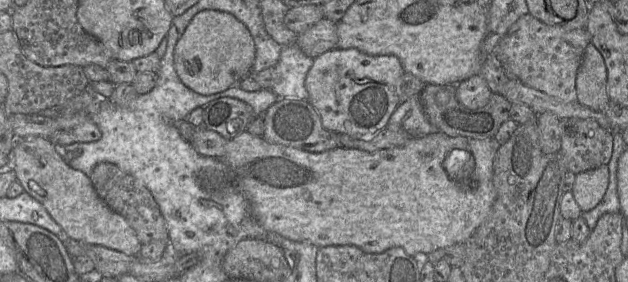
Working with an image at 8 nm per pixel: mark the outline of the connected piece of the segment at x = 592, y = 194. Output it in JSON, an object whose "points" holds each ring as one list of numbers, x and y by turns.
{"points":[[601,166,576,175,572,192,582,212,591,211,601,202,608,184,608,166]]}

